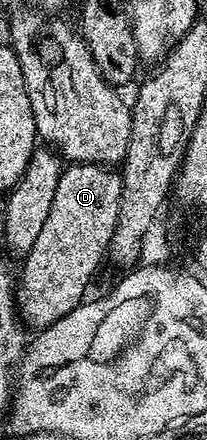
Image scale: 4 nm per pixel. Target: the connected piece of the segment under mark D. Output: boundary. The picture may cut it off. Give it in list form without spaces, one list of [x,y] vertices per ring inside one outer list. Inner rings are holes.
[[[76,162],[63,169],[48,220],[44,220],[36,244],[21,259],[22,274],[20,270],[16,278],[16,309],[27,327],[51,326],[82,305],[86,289],[110,249],[121,196],[121,173],[109,165]]]

